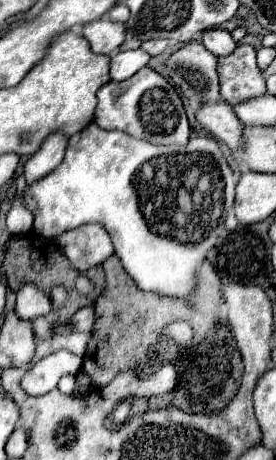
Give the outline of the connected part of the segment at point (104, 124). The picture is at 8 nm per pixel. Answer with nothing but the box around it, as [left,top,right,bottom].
[94,67,188,145]

